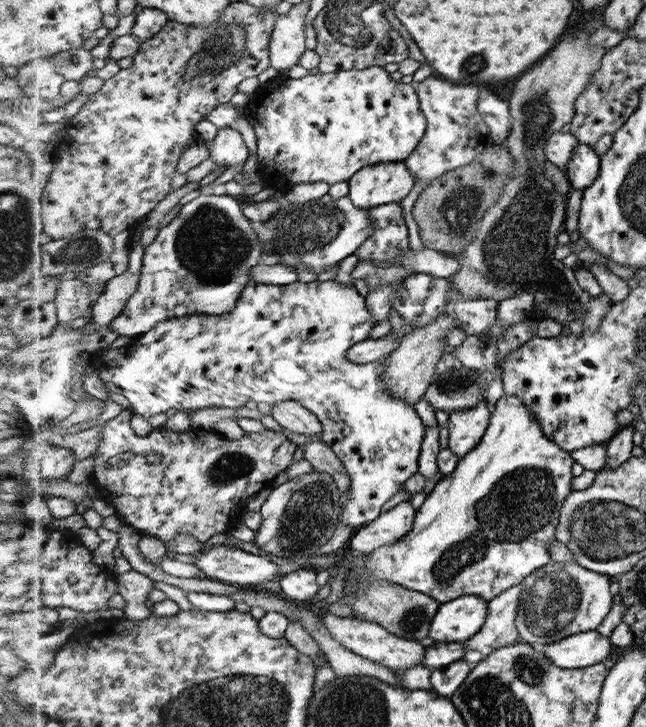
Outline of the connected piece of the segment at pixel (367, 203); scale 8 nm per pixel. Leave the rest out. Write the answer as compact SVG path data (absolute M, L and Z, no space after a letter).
M402 161L368 165L347 181L348 195L356 207L370 210L375 206L400 203L415 181Z

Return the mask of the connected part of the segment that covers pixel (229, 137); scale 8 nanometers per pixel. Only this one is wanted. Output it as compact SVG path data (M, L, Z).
M237 127L219 129L216 138L209 143L211 158L220 166L240 166L252 154Z

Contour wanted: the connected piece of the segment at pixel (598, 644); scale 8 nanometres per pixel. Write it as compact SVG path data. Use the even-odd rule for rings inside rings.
M588 631L539 648L556 666L575 669L603 663L612 652L612 642L598 631Z

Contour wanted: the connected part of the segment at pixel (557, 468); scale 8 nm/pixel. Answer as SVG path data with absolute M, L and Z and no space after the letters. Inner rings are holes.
M504 395L496 402L490 424L475 450L460 458L454 472L440 479L426 495L410 533L396 544L381 546L366 555L363 574L430 595L440 604L468 595L490 601L552 561L550 546L558 532L559 513L574 486L574 460L547 437L523 401L518 395Z

